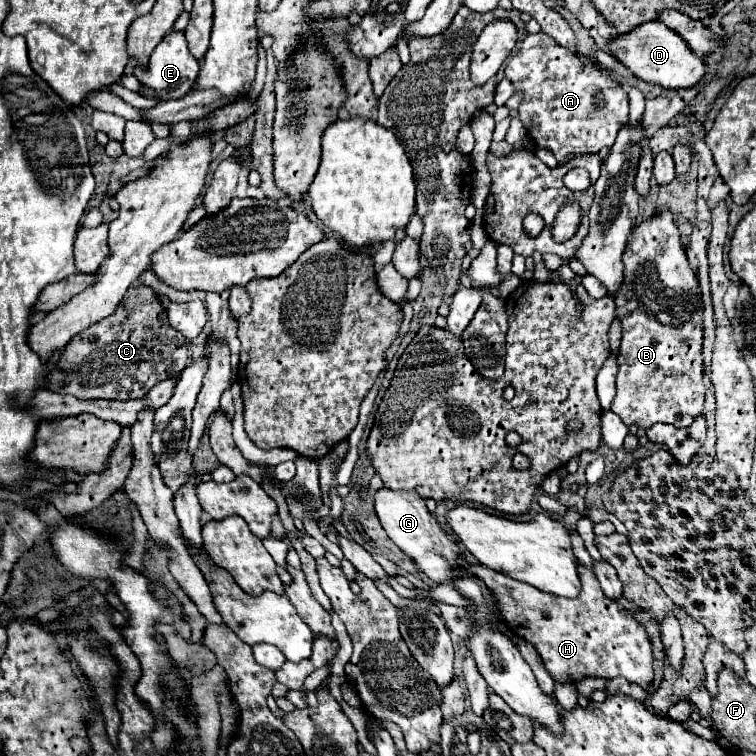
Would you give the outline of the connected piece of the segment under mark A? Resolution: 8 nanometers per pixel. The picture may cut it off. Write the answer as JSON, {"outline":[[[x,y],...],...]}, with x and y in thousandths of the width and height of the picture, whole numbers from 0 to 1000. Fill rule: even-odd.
{"outline":[[[720,41],[698,46],[690,54],[688,65],[672,78],[667,97],[685,120],[693,120],[693,131],[685,147],[688,147],[688,160],[696,165],[698,181],[709,189],[709,194],[728,197],[738,213],[743,213],[743,208],[751,208],[751,205],[791,202],[796,194],[810,194],[820,168],[831,160],[828,120],[810,102],[799,99],[791,89],[772,86],[765,78],[765,73],[738,60]]]}

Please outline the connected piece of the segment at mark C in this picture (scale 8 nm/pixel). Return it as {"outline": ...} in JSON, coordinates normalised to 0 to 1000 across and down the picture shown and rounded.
{"outline":[[[177,372],[161,401],[153,406],[151,417],[114,433],[114,438],[106,438],[77,470],[71,480],[71,488],[61,499],[61,515],[74,520],[90,520],[103,528],[183,528],[190,525],[206,507],[217,501],[230,501],[246,483],[249,483],[249,451],[241,440],[225,433],[220,409],[212,401],[209,390],[188,377],[185,372]]]}

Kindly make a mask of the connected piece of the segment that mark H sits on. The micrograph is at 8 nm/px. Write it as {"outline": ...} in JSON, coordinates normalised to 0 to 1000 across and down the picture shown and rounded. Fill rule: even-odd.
{"outline":[[[614,745],[614,753],[643,771],[643,776],[659,792],[661,811],[672,832],[709,856],[722,888],[733,901],[759,903],[772,896],[828,896],[833,903],[841,903],[849,911],[862,903],[862,856],[852,829],[844,827],[841,819],[823,806],[823,800],[796,784],[786,758],[772,747],[767,747],[770,782],[762,792],[733,790],[640,747]]]}

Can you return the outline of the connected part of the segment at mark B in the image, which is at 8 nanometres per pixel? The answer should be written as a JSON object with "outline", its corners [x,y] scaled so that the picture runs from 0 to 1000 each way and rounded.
{"outline":[[[873,282],[847,295],[825,332],[825,374],[812,393],[815,417],[823,425],[823,456],[817,467],[815,525],[810,544],[820,549],[825,562],[844,562],[857,567],[865,560],[886,560],[892,565],[910,565],[931,541],[929,507],[929,385],[915,361],[907,332],[899,321],[899,308],[886,282]]]}

